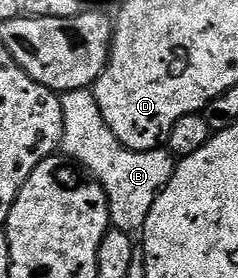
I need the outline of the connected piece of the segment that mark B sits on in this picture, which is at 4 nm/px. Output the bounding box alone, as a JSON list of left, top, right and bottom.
[60,91,177,232]

